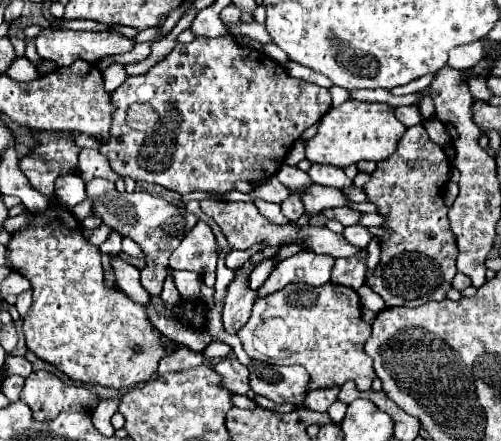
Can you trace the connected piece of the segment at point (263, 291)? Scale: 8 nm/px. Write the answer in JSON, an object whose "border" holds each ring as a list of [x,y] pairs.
{"border":[[[305,251],[305,255],[297,253],[275,265],[265,283],[257,289],[255,299],[267,297],[275,291],[281,291],[285,285],[297,281],[307,285],[325,285],[331,281],[333,261],[335,259],[331,255],[309,255],[309,251]]]}

